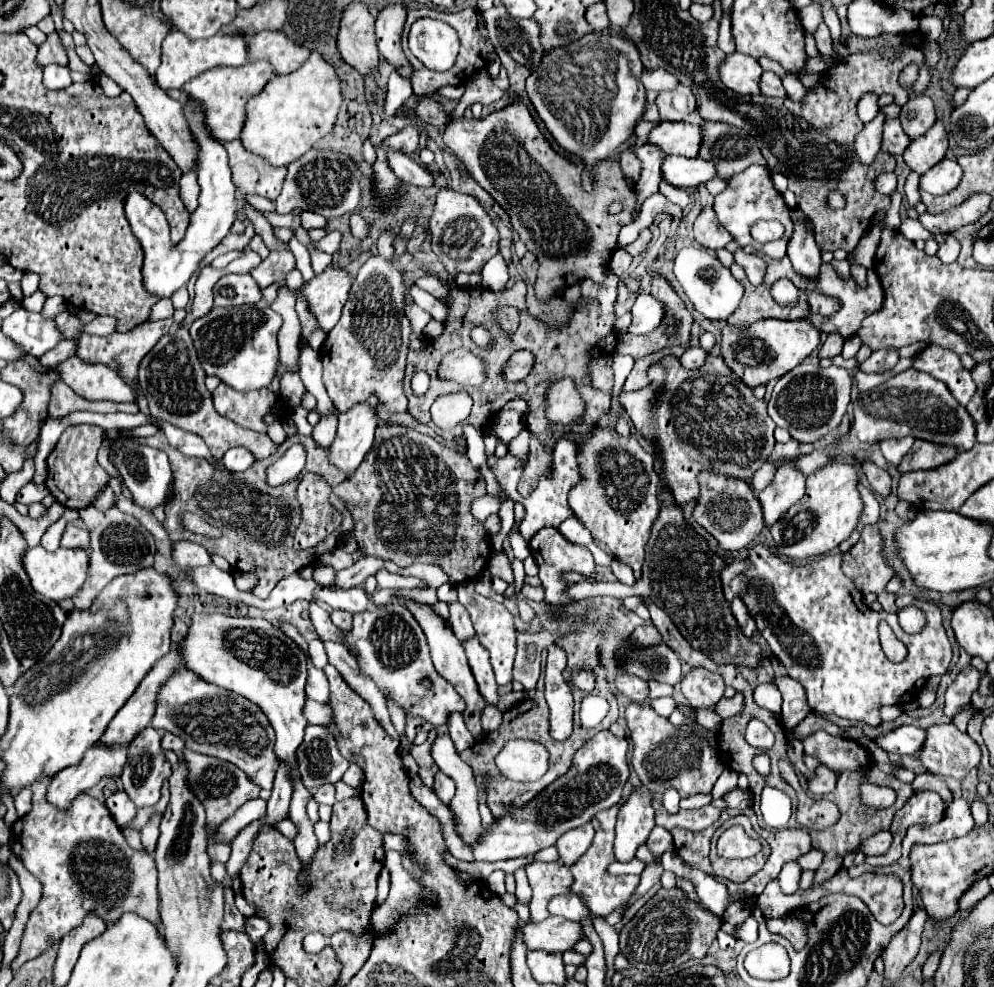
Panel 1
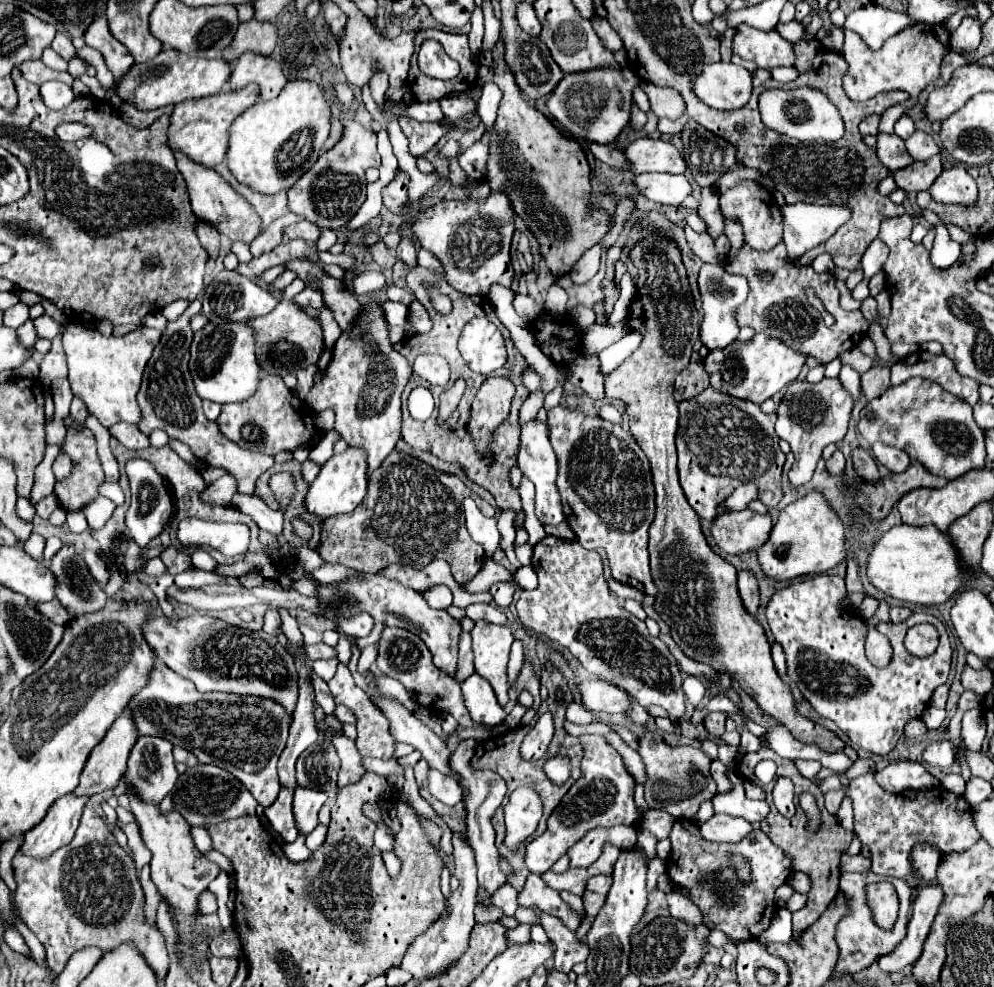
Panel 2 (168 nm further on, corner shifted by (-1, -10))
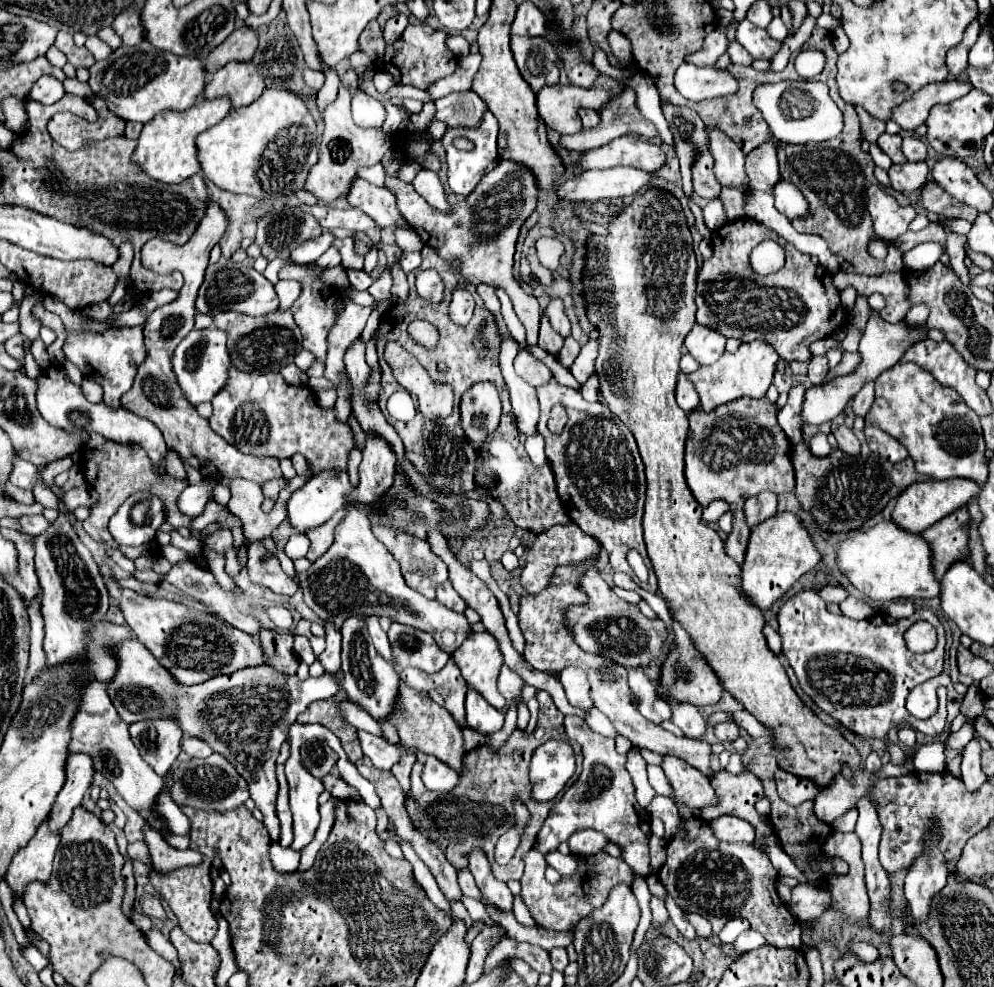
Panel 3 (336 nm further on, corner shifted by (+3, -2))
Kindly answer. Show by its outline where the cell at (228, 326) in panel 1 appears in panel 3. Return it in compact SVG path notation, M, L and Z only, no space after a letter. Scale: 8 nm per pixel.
M217 327L209 329L193 329L175 349L173 369L177 381L189 403L199 405L203 401L211 401L227 385L227 369L231 367L231 355L227 351L227 331L219 331Z

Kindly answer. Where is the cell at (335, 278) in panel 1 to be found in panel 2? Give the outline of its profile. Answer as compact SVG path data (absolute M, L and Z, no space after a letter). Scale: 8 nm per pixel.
M279 301L279 305L263 317L253 317L245 323L255 333L255 355L259 367L265 373L273 373L285 377L291 371L299 371L311 363L319 361L323 347L323 333L317 319L307 317L301 309L297 309L291 301Z

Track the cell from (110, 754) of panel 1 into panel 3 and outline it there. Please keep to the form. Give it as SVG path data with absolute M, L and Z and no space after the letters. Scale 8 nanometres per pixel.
M47 819L39 825L39 831L33 835L31 843L27 843L27 847L23 847L23 851L17 851L15 859L11 861L9 869L7 869L7 883L11 887L11 891L15 893L23 893L25 885L29 881L47 881L51 875L51 863L53 863L53 855L55 849L59 845L61 833L59 835L51 835L51 831L47 831Z

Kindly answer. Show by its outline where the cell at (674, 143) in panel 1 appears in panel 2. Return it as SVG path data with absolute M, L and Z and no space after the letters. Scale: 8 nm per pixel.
M643 137L627 145L623 151L627 159L627 169L635 175L639 173L683 173L685 159L681 151L663 139Z

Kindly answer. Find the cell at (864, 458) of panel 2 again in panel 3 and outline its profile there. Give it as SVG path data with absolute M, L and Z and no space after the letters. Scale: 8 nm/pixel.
M839 427L839 429L833 431L833 435L835 435L835 439L837 439L837 443L839 443L839 449L841 449L843 453L853 455L853 457L857 457L857 455L861 453L861 443L859 443L859 439L853 435L851 429Z

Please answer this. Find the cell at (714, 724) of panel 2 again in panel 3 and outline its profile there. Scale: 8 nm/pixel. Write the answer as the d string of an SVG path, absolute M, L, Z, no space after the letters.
M727 721L727 723L715 725L713 727L713 733L715 733L717 739L721 739L721 743L727 743L729 745L735 737L739 737L739 727L737 725L729 725L729 721Z

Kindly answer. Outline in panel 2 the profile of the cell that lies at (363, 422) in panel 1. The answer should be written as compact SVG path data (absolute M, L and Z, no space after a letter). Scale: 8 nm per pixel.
M349 447L341 455L333 455L319 471L317 479L311 483L307 495L305 495L305 509L319 519L329 519L333 515L349 513L353 511L363 497L367 495L367 463L363 459L363 451L355 451L355 447Z

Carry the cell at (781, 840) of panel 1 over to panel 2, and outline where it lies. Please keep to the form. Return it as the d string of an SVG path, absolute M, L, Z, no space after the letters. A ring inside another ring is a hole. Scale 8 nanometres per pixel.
M677 819L669 833L673 851L667 859L667 873L673 885L679 889L687 889L689 899L701 909L705 923L727 935L731 941L751 941L757 939L773 921L775 907L775 889L783 885L791 873L791 861L763 831L753 831L751 839L743 839L743 843L711 843L705 841L699 833L699 827L691 819ZM741 855L751 863L751 879L749 885L735 875L731 869L729 857ZM767 911L767 919L763 919Z

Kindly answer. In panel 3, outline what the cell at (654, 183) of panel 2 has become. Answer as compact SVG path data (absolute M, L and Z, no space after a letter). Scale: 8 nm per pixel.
M613 167L601 171L583 171L577 177L563 181L557 187L557 197L563 201L597 201L605 197L635 195L643 187L651 185L653 173L633 167Z

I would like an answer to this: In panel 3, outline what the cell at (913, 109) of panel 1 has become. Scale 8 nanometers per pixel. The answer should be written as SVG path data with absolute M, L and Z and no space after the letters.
M905 135L903 137L903 153L909 161L923 161L927 157L927 145L915 135Z

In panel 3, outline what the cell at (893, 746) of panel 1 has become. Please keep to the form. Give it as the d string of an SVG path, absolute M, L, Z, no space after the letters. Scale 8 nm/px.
M965 723L957 733L949 733L949 737L945 739L945 745L949 749L957 749L961 751L973 737L973 723Z

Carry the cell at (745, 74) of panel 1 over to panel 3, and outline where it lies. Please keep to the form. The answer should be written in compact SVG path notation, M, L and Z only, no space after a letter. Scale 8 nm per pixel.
M683 63L675 71L675 87L683 97L691 101L703 101L729 97L735 89L739 89L739 83L729 69L719 69L717 65Z

